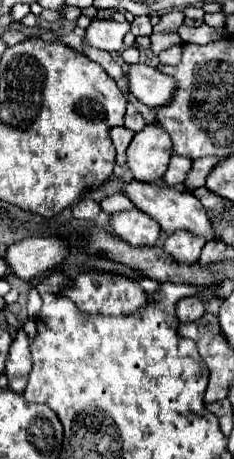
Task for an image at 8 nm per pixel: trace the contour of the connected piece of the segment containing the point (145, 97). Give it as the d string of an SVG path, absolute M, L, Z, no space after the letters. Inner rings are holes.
M132 64L128 68L128 90L146 106L160 108L170 102L174 80L148 64Z

